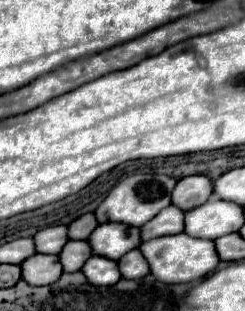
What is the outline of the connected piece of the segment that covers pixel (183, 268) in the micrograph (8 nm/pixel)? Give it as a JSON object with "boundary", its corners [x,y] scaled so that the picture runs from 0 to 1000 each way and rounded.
{"boundary":[[[755,749],[731,756],[682,756],[682,762],[649,762],[649,768],[616,768],[584,788],[567,788],[567,807],[584,814],[584,826],[608,846],[616,884],[657,904],[657,910],[771,910],[771,904],[804,904],[829,897],[837,884],[853,884],[886,846],[894,826],[878,814],[878,788],[869,775],[837,775],[837,768],[796,768],[771,762]]]}

